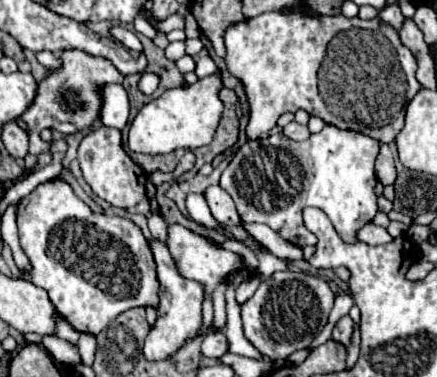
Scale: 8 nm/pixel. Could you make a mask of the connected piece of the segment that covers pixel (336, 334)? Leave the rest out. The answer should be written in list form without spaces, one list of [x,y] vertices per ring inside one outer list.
[[[343,316],[337,326],[333,328],[333,340],[343,344],[343,346],[349,346],[351,342],[351,334],[353,334],[353,320],[349,316]]]

